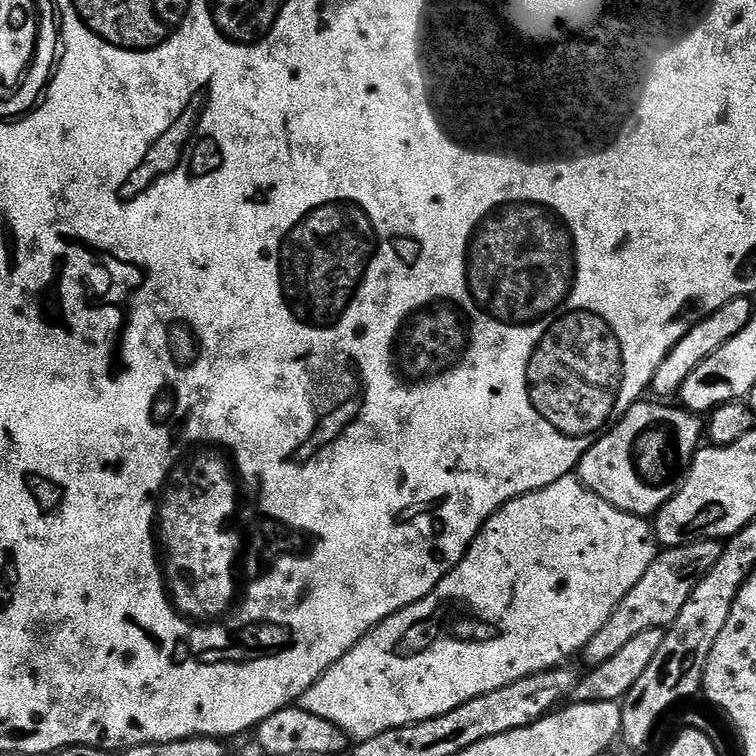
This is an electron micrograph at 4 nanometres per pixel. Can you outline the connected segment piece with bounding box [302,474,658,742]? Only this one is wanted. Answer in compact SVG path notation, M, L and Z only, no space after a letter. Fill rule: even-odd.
M579 475L563 476L558 482L550 482L550 486L542 486L542 490L534 490L530 494L522 494L510 502L503 504L496 513L482 526L482 530L472 540L468 552L453 568L434 586L429 596L406 606L393 616L388 616L381 624L370 629L350 651L342 654L334 666L326 669L319 678L306 690L302 697L302 707L310 714L318 714L326 722L334 722L338 730L342 730L353 741L369 740L386 730L394 730L402 726L410 726L418 722L426 722L430 718L438 718L442 714L450 714L450 710L458 710L462 702L470 702L470 698L482 698L482 694L490 694L490 690L502 690L502 686L510 686L518 682L518 678L526 678L530 674L545 672L548 668L561 667L572 655L583 653L584 647L606 626L606 618L614 614L618 602L638 586L638 578L646 574L646 570L656 561L658 545L654 528L643 516L635 516L623 512L606 502L598 494L589 490Z

